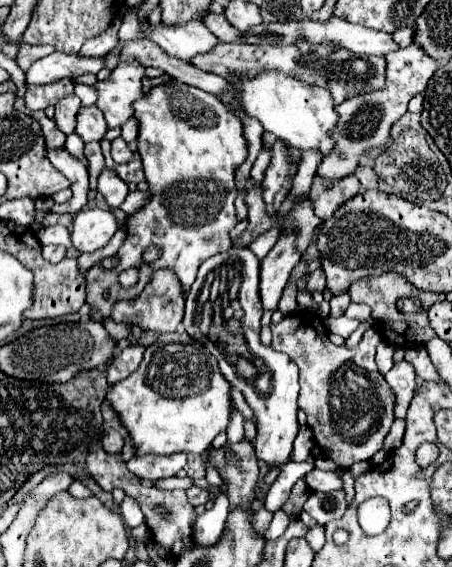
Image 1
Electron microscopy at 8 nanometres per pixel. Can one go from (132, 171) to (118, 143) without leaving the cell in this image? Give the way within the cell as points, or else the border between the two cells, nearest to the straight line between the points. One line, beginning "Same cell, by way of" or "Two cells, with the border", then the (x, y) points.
Two cells, with the border (116, 165), (130, 162), (132, 159), (134, 159), (136, 155)

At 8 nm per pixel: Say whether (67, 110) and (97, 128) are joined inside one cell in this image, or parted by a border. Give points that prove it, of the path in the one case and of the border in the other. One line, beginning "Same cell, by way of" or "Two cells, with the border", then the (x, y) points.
Two cells, with the border (75, 133), (77, 114), (79, 113), (79, 108), (82, 106)

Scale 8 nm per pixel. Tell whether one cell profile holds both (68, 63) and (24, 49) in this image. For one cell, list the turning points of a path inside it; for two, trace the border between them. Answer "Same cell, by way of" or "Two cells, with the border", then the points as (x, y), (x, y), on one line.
Two cells, with the border (24, 73), (26, 73), (26, 71), (30, 69), (30, 67), (35, 62), (38, 62), (41, 58), (44, 58), (49, 54), (52, 54), (54, 51)

